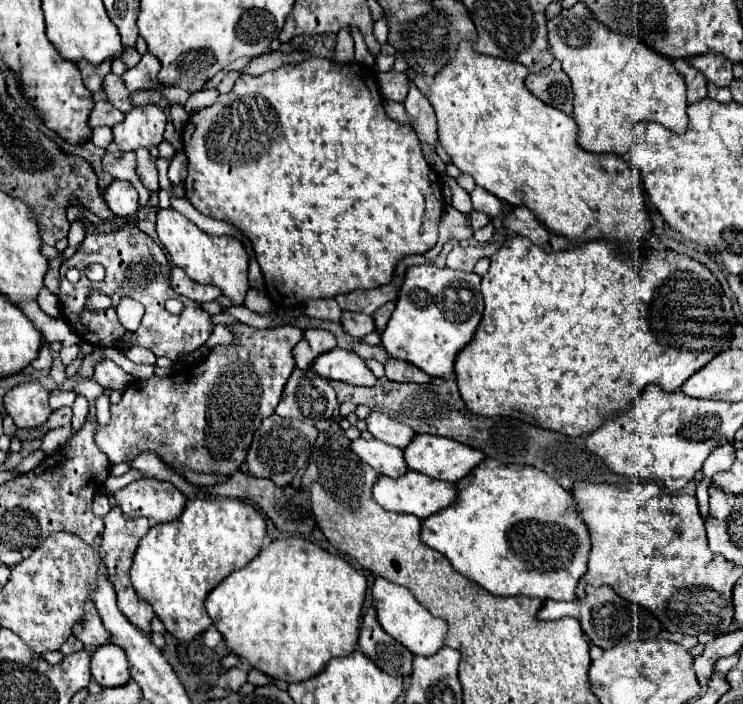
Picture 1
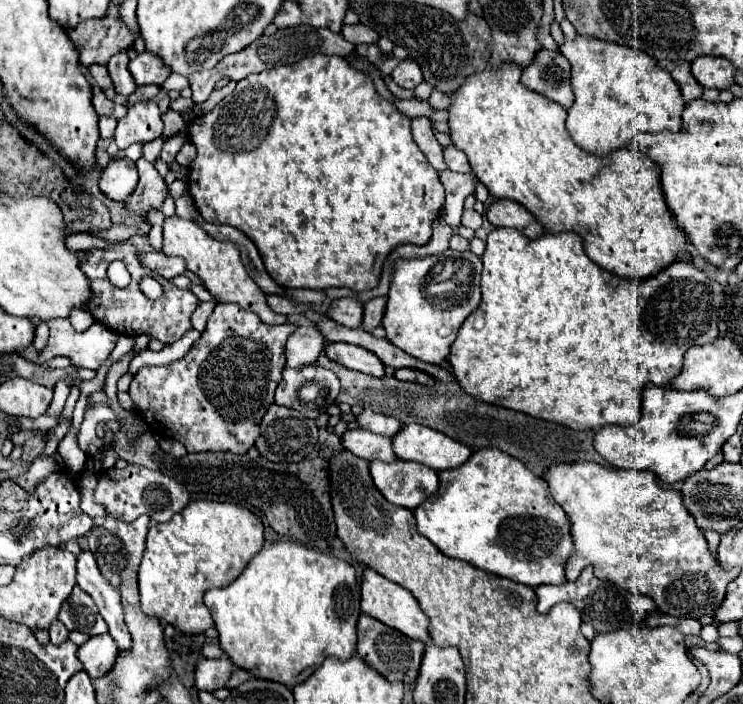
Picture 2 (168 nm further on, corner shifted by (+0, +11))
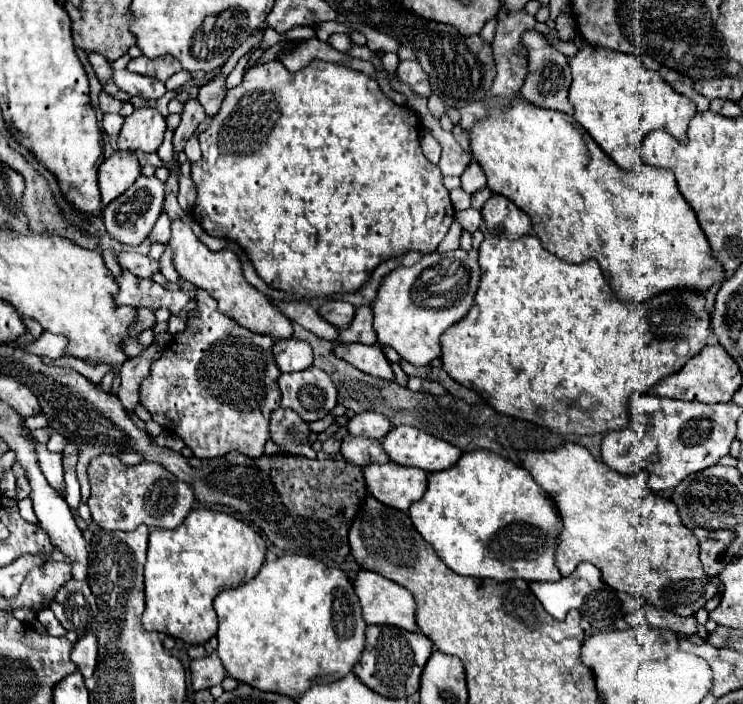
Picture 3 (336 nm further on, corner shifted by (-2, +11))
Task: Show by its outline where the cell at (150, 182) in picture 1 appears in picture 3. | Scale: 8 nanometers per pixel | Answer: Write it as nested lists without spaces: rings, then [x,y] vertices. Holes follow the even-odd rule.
[[[139,176],[131,188],[127,188],[117,200],[113,200],[111,204],[107,204],[103,208],[103,218],[105,218],[105,226],[107,232],[129,246],[137,246],[141,244],[149,232],[153,230],[157,218],[163,212],[163,202],[165,202],[165,184],[157,178],[157,176]]]

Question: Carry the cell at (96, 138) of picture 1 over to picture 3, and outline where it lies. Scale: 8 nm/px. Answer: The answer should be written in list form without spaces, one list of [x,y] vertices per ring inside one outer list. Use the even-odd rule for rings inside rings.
[[[105,114],[103,116],[103,130],[109,136],[117,136],[121,126],[123,126],[123,116],[121,114]]]

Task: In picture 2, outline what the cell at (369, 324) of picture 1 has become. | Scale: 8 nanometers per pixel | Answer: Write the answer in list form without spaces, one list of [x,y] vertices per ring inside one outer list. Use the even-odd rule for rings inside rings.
[[[339,298],[331,302],[327,316],[347,328],[359,328],[363,320],[363,304],[353,298]]]

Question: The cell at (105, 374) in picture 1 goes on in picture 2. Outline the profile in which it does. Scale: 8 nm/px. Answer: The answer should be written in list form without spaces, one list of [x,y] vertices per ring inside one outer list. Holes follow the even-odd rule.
[[[53,320],[49,322],[49,330],[49,342],[39,352],[39,360],[47,362],[55,356],[65,356],[73,366],[87,370],[103,366],[119,338],[117,332],[97,322],[89,330],[77,332],[69,320]]]

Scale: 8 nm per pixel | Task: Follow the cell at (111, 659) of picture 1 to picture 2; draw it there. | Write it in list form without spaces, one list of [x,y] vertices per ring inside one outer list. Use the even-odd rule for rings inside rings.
[[[109,634],[91,636],[77,650],[77,658],[81,660],[83,670],[91,678],[99,678],[105,672],[109,672],[109,666],[113,666],[113,662],[117,660],[117,654],[119,654],[119,648],[117,644],[113,644],[113,638]]]

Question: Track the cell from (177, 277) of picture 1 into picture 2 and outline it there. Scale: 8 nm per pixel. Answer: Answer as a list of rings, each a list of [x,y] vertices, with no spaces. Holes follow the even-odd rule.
[[[147,252],[147,254],[141,254],[139,260],[145,268],[157,272],[159,276],[165,276],[167,280],[171,280],[187,270],[181,258],[169,258],[163,252]]]

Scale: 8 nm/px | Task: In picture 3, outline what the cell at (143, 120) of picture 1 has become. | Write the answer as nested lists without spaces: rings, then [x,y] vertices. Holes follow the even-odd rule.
[[[137,108],[131,116],[125,118],[117,144],[121,150],[157,152],[157,148],[163,142],[165,128],[165,118],[155,108]]]

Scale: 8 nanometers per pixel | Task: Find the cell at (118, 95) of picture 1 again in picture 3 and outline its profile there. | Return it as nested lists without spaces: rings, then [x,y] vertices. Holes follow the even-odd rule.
[[[95,52],[89,54],[89,62],[91,62],[91,66],[93,66],[93,70],[95,70],[97,78],[99,78],[99,82],[105,86],[111,80],[111,64],[101,54],[95,54]]]

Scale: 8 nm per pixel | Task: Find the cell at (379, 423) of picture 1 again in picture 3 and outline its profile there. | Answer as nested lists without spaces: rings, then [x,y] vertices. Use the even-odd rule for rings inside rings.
[[[361,412],[347,424],[349,434],[353,436],[365,436],[365,438],[385,438],[387,432],[393,428],[387,416],[377,412]]]

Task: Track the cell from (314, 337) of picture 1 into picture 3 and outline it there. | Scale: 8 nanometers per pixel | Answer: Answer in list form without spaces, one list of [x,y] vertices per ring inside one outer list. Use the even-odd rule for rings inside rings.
[[[287,338],[273,346],[273,356],[281,372],[297,372],[313,364],[313,350],[305,340]]]

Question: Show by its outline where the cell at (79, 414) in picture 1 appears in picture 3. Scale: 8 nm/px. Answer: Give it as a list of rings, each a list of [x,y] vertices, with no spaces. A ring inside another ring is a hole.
[[[75,468],[65,470],[65,502],[71,506],[71,510],[77,510],[81,502],[81,490],[79,490],[79,480],[75,474]]]

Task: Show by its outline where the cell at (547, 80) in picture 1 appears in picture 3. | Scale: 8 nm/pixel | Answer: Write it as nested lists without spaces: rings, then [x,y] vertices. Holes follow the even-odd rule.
[[[529,34],[523,38],[525,46],[527,46],[527,58],[529,58],[529,74],[521,86],[521,96],[541,108],[553,108],[559,112],[567,112],[573,114],[573,106],[567,100],[569,94],[569,86],[571,86],[571,70],[567,64],[567,56],[557,52],[543,36],[533,34],[535,38],[529,38]]]

